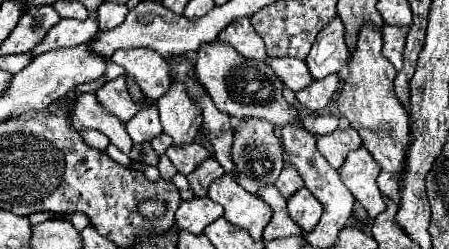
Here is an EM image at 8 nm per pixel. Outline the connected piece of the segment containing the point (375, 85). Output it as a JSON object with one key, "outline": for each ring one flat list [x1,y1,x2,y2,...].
{"outline":[[365,22,365,26,361,26,357,34,357,46,349,60,349,76,343,80,343,86,339,90,337,108,351,122,351,126,359,132,363,146,379,162,381,174,377,178,377,184,383,196,401,202,399,176,403,170,405,144,409,142,409,114,393,90,393,80,395,80,397,70,381,54,381,48,383,48,381,28,371,22]]}

